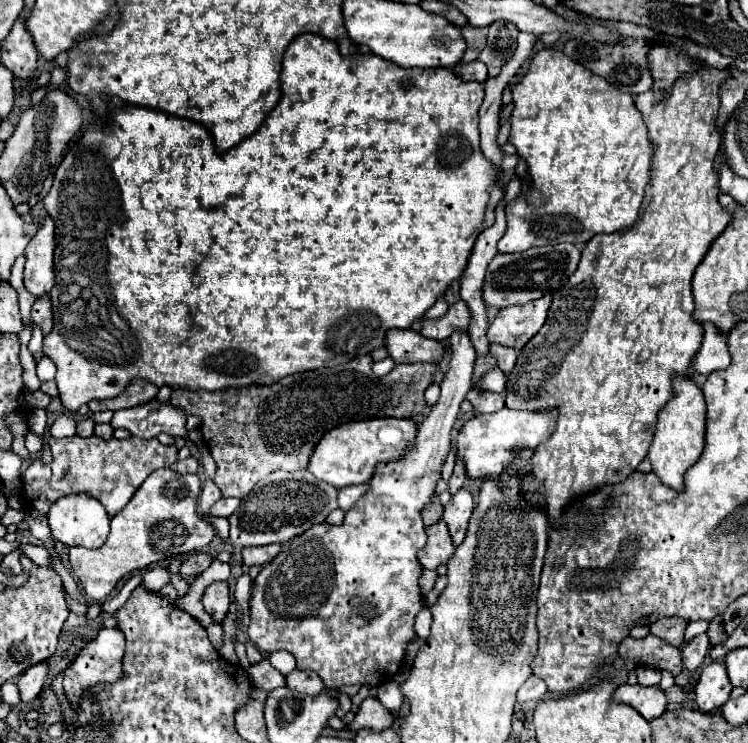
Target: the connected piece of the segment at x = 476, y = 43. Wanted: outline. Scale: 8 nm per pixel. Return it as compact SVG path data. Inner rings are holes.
M464 27L462 29L462 35L464 35L464 39L466 39L466 43L468 43L468 49L466 49L466 53L464 53L464 63L470 63L470 61L474 61L474 59L478 59L478 53L484 49L484 45L486 45L486 29L476 29L476 27Z

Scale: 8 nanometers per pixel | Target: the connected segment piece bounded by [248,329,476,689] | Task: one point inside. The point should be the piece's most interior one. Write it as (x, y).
(342, 599)

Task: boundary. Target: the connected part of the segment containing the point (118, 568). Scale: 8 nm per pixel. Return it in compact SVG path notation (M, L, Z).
M158 469L148 475L128 505L112 517L112 529L102 547L70 547L68 559L72 571L84 585L86 597L92 601L104 601L124 575L176 555L202 551L216 531L212 523L198 513L200 491L200 475L180 475L172 469Z

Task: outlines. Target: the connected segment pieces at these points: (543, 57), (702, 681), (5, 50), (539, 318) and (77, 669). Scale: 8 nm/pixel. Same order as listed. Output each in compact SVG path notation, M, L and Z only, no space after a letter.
M542 49L540 53L534 55L528 73L514 85L514 89L512 89L512 103L514 103L514 111L512 111L512 131L510 131L508 143L512 143L516 147L516 153L526 161L528 175L532 179L532 188L526 193L520 194L506 205L505 212L506 219L508 219L508 229L506 229L504 237L498 241L498 253L520 253L520 251L526 251L530 247L558 245L558 243L574 243L574 245L582 247L584 243L590 241L590 237L594 237L598 233L612 233L612 231L620 231L624 227L634 225L634 221L638 219L638 213L640 213L640 205L642 205L642 197L644 197L644 187L648 183L652 147L648 145L650 143L648 141L648 129L644 125L642 113L634 105L632 95L620 93L608 81L588 73L588 69L582 69L580 63L572 61L562 51Z
M716 661L706 663L700 671L694 691L700 711L710 713L714 709L720 709L730 699L730 691L732 691L732 683L726 675L724 663L716 663Z
M24 7L18 21L14 23L8 37L2 41L2 63L20 79L34 79L36 71L36 47L32 35L26 29L26 19L30 17L30 9Z
M542 297L536 301L530 301L526 305L510 305L508 309L500 309L496 319L492 321L490 329L488 329L488 339L490 343L500 343L504 347L512 347L512 349L522 349L544 325L548 309L550 309L550 301L552 297Z
M100 629L98 635L80 651L80 655L64 673L64 693L68 697L70 707L78 709L78 703L92 687L118 681L124 675L122 657L124 657L124 633L120 629Z

